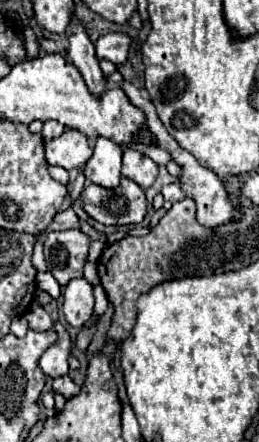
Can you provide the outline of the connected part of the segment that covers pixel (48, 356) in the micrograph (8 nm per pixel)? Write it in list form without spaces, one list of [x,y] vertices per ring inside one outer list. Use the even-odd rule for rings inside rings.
[[[56,325],[56,333],[58,333],[58,339],[56,343],[52,343],[44,355],[40,357],[38,361],[38,367],[44,371],[44,375],[48,377],[56,377],[56,375],[66,375],[68,369],[66,369],[66,355],[70,355],[70,335],[68,331],[64,329],[64,325]]]

